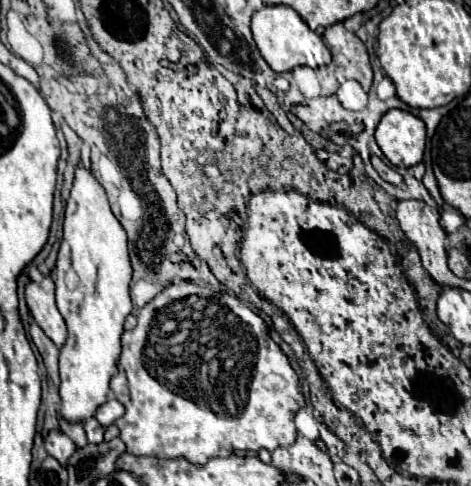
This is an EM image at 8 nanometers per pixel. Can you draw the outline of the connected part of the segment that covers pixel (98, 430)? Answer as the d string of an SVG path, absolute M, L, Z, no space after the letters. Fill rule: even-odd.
M90 418L90 420L84 424L84 432L86 432L90 444L100 444L102 438L104 438L104 428L98 424L96 418Z

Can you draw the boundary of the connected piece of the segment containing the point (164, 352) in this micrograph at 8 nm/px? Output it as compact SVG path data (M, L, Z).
M164 288L152 302L148 302L144 308L140 308L138 324L134 330L124 332L122 338L122 354L118 360L118 374L112 378L110 388L118 402L124 404L126 414L116 420L116 426L120 430L120 438L126 444L126 452L134 456L158 456L158 458L178 458L184 456L192 464L206 464L214 456L230 456L234 450L262 450L274 452L278 446L290 446L296 440L296 426L294 416L300 408L304 408L304 396L300 392L298 374L290 366L284 352L274 344L274 340L268 334L268 326L264 320L246 304L236 302L234 296L178 296L176 292L170 292L170 288Z

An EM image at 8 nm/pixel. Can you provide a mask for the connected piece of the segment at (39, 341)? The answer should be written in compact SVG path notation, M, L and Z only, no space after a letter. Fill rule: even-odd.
M30 320L28 332L30 332L30 338L32 338L32 342L36 344L38 352L40 352L42 358L44 358L44 364L46 364L46 370L48 370L48 374L50 374L52 384L58 388L58 384L60 384L60 378L58 378L58 352L60 352L60 350L58 350L58 346L42 332L42 328L40 328L34 320Z

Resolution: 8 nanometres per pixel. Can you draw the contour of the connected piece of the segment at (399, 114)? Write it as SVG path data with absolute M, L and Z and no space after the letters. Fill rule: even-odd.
M388 110L376 128L376 142L390 164L410 168L422 162L426 126L406 110Z

